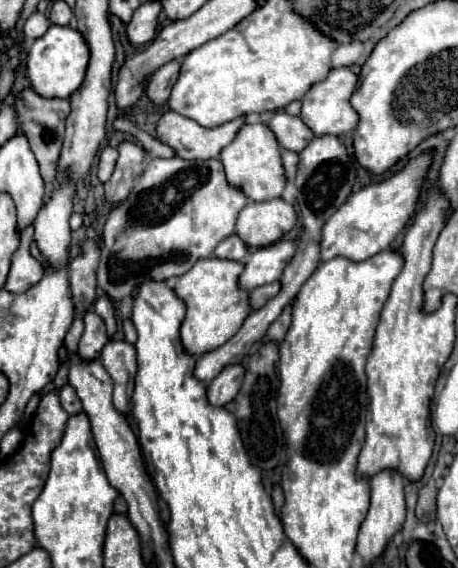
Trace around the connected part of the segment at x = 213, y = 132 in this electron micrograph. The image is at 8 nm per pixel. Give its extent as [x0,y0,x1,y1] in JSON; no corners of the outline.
[156,112,244,160]

